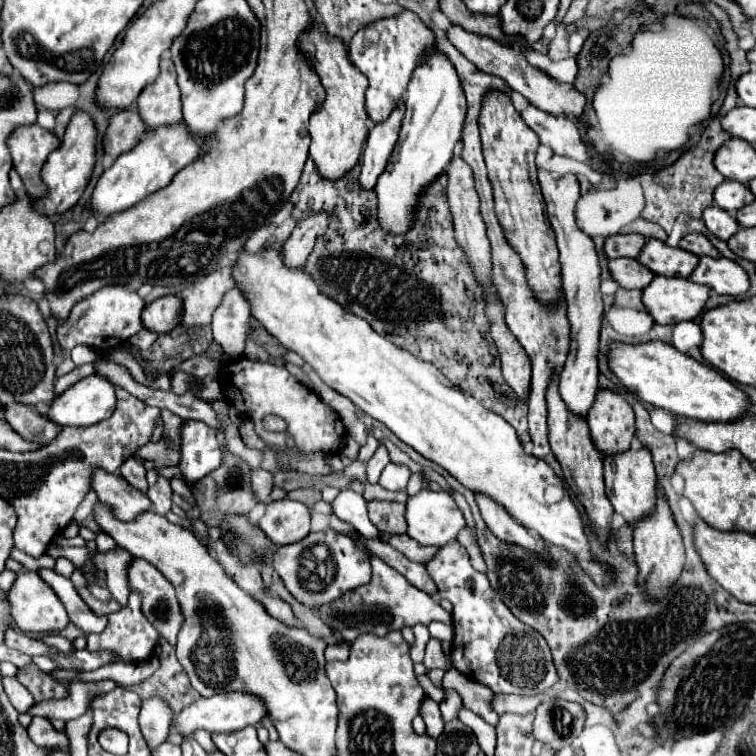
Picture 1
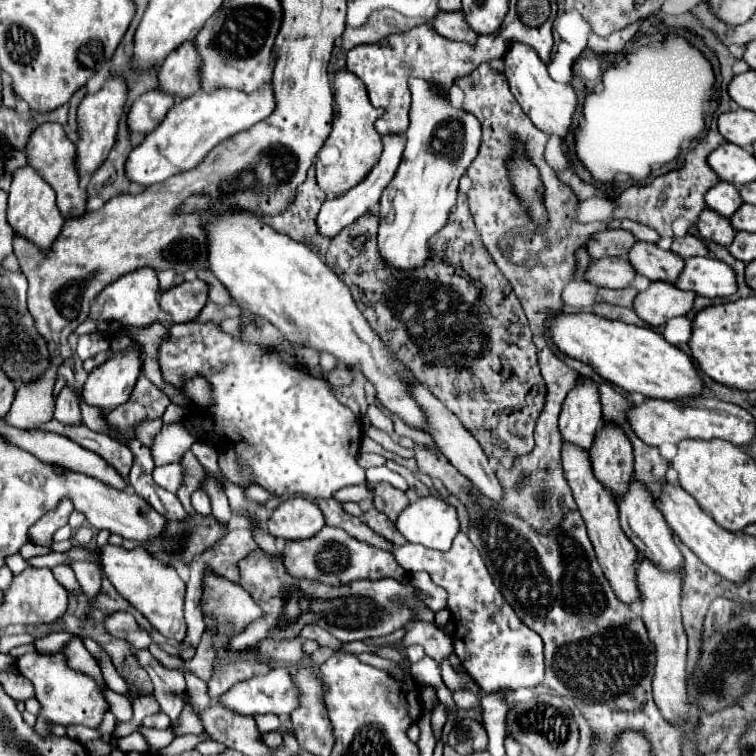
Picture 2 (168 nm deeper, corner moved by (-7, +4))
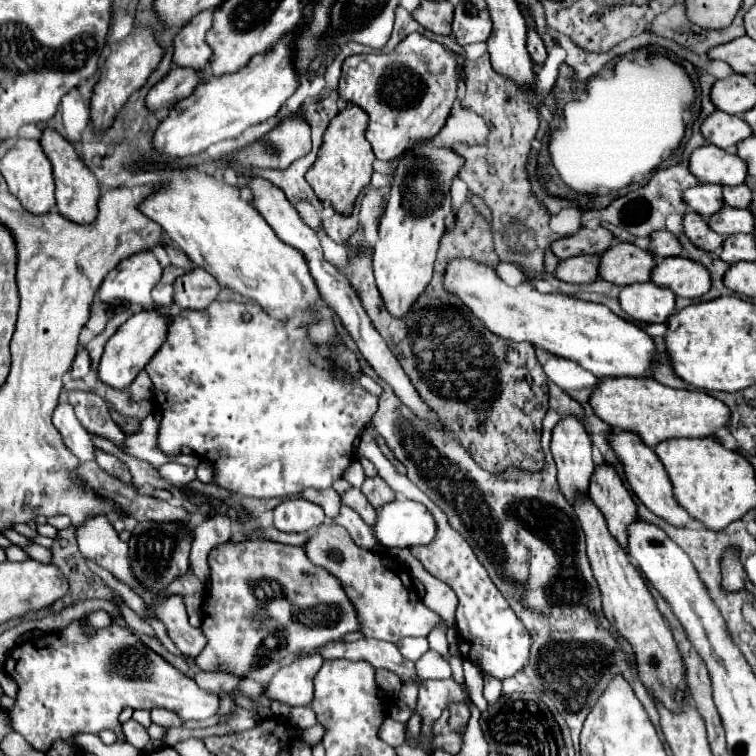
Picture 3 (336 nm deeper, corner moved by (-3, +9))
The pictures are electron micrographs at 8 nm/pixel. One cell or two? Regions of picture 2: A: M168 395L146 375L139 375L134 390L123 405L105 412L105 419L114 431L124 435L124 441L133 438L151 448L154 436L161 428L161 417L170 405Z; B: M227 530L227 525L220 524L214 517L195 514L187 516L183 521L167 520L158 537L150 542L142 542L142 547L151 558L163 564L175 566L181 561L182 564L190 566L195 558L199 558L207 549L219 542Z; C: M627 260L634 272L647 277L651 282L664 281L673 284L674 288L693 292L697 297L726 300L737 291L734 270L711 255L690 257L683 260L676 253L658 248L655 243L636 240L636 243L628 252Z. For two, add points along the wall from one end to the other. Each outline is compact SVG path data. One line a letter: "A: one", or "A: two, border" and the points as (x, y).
A: two, border (160, 418), (141, 420), (132, 429), (134, 437)
B: one
C: two, border (685, 260), (681, 271), (673, 283)

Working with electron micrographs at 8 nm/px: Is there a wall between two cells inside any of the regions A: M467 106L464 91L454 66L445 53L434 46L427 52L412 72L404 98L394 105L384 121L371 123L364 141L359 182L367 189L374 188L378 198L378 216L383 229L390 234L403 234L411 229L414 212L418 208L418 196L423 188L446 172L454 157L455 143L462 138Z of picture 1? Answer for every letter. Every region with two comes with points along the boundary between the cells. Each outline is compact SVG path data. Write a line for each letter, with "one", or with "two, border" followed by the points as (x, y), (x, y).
A: two, border (404, 99), (405, 112), (397, 139), (384, 168), (375, 181), (374, 188)

